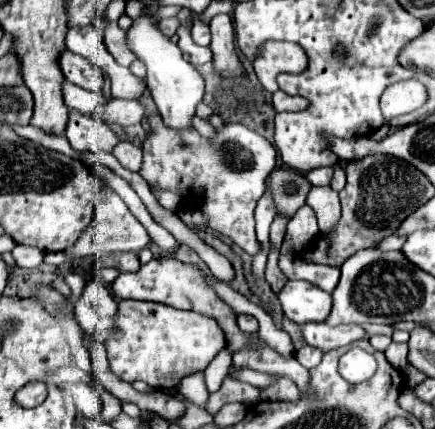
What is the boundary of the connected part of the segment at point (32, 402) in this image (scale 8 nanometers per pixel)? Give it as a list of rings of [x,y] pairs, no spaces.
[[[32,381],[16,393],[16,401],[22,407],[36,407],[46,399],[46,385],[40,381]]]

